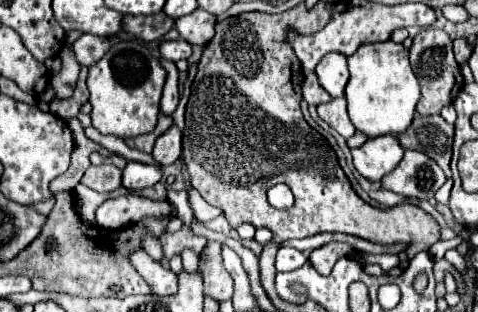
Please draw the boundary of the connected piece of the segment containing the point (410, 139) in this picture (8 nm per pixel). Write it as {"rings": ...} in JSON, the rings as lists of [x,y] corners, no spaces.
{"rings":[[[416,116],[408,130],[398,134],[398,142],[406,150],[428,154],[450,176],[454,126],[442,116]]]}

